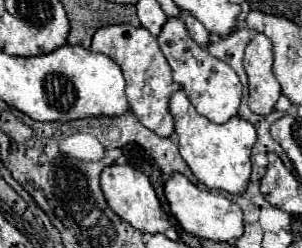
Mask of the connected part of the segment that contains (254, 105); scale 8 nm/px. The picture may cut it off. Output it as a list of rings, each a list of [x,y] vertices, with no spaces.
[[[259,33],[245,49],[245,71],[249,77],[249,109],[257,115],[269,115],[281,95],[281,85],[273,75],[271,41]]]

